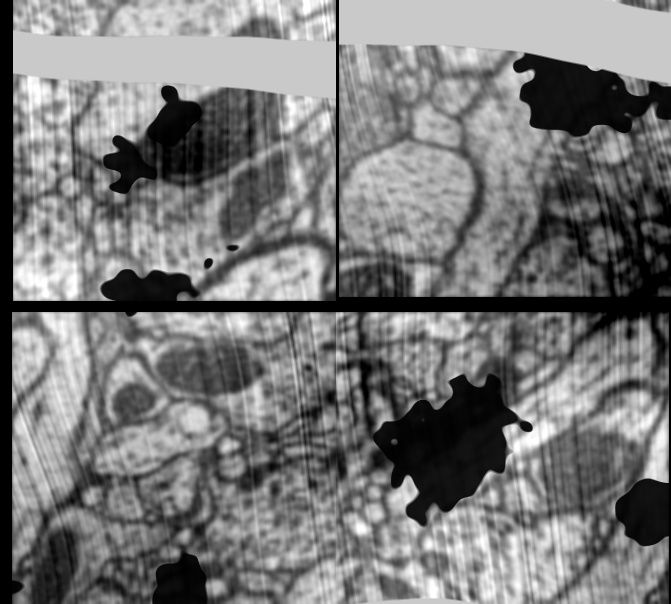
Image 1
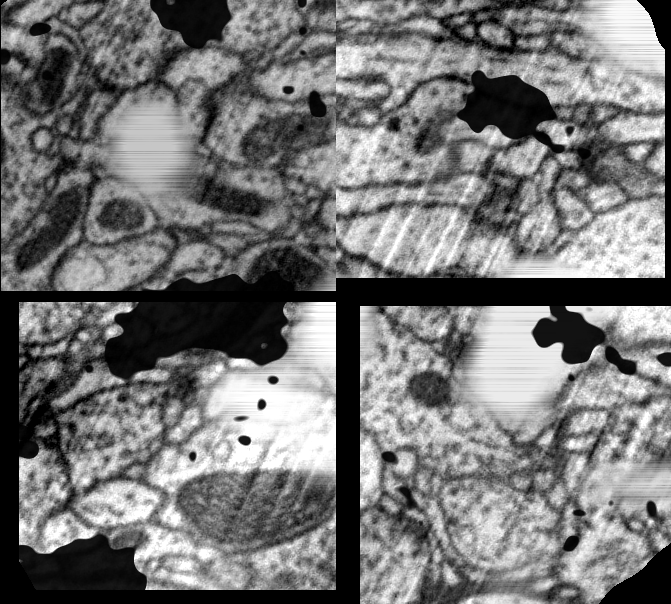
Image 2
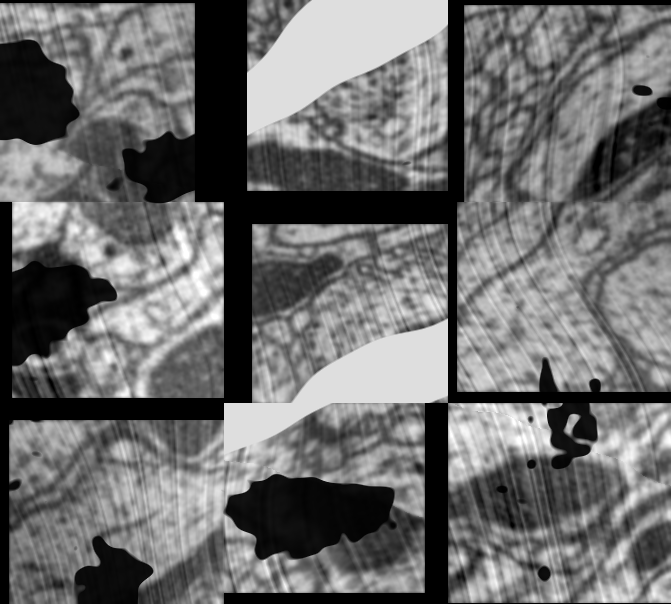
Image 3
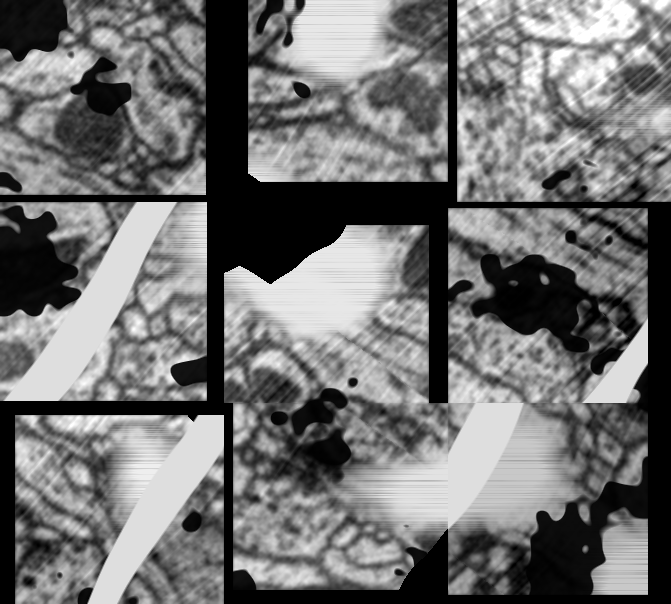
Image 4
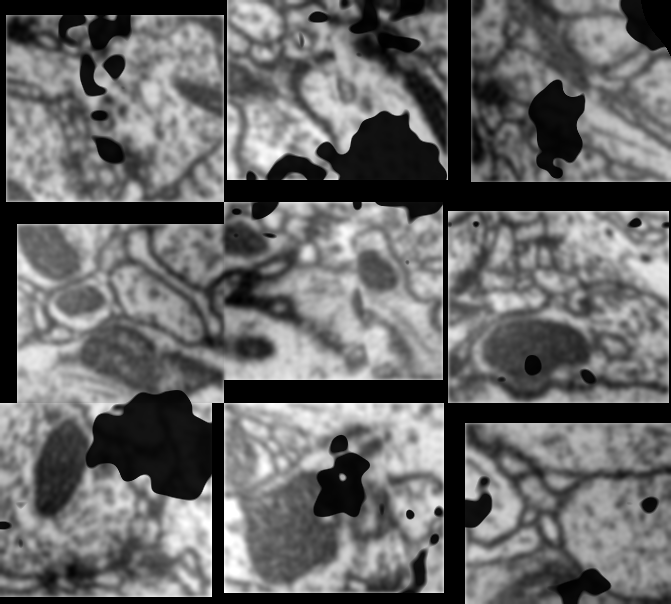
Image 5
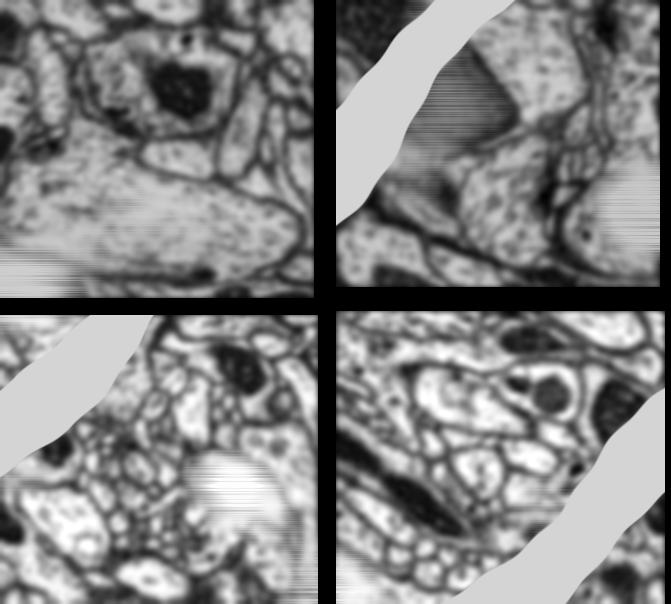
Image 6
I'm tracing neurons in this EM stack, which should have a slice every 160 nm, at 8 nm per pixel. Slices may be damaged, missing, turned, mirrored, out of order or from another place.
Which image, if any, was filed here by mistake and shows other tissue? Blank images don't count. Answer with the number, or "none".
none

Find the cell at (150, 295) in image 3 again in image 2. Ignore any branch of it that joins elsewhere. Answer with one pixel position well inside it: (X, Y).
(87, 276)

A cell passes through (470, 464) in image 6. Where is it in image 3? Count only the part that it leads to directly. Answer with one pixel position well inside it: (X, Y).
(549, 36)

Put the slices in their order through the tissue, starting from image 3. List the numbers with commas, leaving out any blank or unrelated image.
3, 6, 2, 1, 4, 5

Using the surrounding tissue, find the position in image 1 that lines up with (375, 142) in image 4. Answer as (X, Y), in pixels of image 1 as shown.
(323, 167)

